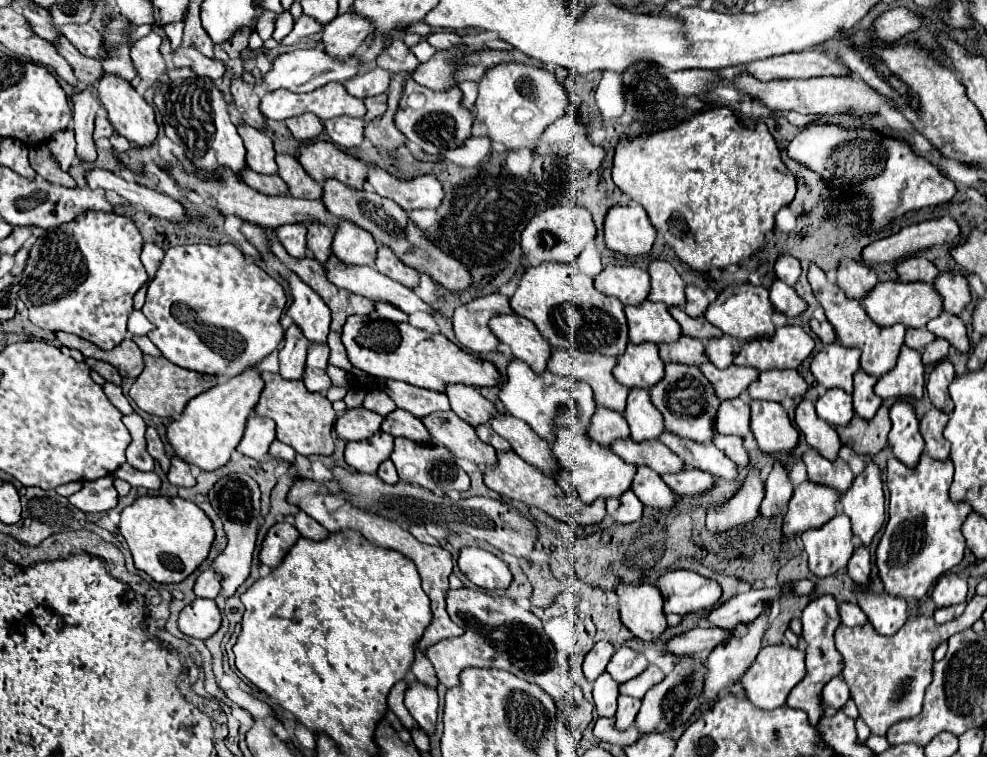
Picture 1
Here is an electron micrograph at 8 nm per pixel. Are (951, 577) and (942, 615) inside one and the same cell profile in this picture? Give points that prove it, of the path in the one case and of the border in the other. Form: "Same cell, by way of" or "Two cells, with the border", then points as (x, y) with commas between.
Two cells, with the border (937, 609), (967, 602)

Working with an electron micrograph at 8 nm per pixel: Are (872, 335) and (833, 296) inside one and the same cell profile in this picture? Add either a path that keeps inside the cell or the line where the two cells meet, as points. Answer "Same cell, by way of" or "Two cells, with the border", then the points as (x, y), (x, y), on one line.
Same cell, by way of (867, 330), (851, 328), (833, 309)

